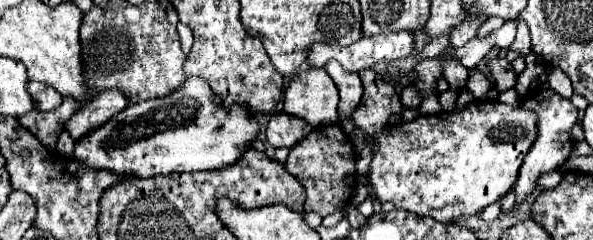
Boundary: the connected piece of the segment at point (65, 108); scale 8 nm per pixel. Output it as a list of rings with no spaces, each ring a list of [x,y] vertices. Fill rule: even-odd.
[[[63,98],[59,108],[51,112],[37,112],[37,110],[29,112],[27,116],[19,118],[19,124],[29,132],[33,132],[43,146],[55,150],[59,138],[59,124],[65,124],[79,110],[75,104],[77,102],[71,98]]]

